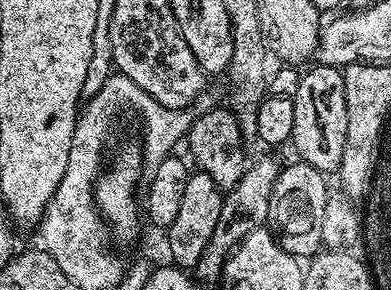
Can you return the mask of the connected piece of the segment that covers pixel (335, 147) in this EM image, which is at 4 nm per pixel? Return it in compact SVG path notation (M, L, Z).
M314 65L314 69L306 68L301 73L301 82L293 96L295 127L291 146L300 160L315 167L320 173L333 175L343 159L343 143L347 143L345 75L335 65Z

